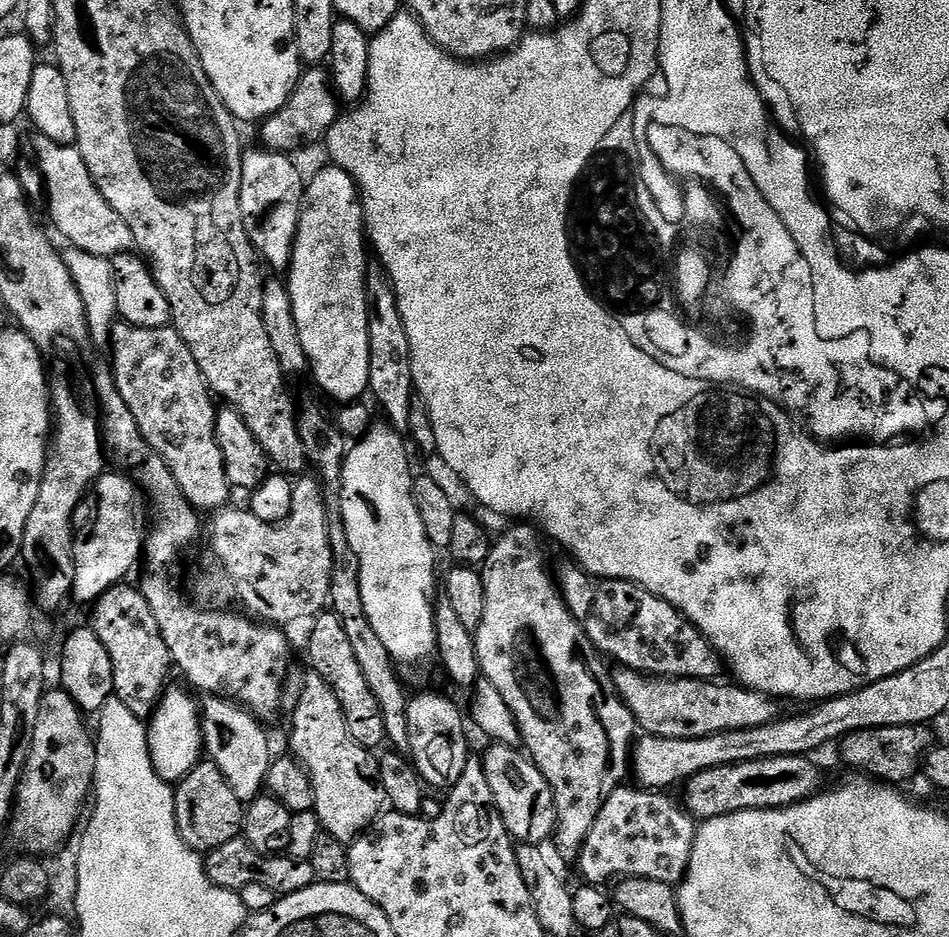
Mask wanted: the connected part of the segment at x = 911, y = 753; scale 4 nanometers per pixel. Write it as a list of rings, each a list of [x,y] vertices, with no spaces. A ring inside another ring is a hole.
[[[915,724],[914,726],[882,726],[870,730],[858,730],[845,736],[839,741],[840,756],[852,768],[857,768],[857,773],[871,778],[877,782],[883,782],[889,786],[904,786],[915,772],[921,771],[924,757],[932,751],[933,729],[927,724]]]

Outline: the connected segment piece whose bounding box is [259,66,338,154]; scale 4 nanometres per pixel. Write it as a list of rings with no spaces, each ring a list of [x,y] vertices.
[[[312,66],[301,75],[296,89],[282,110],[275,112],[259,125],[263,147],[285,154],[291,153],[291,148],[300,148],[303,144],[312,144],[315,140],[323,141],[338,119],[336,112],[338,96],[333,89],[332,77],[323,67]]]

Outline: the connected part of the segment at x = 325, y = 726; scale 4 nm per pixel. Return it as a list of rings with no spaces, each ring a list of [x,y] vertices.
[[[308,674],[304,680],[304,693],[292,712],[290,752],[310,774],[316,803],[314,811],[327,835],[345,842],[357,840],[385,811],[379,759],[350,738],[342,706],[338,706],[334,690],[330,690],[321,676]]]

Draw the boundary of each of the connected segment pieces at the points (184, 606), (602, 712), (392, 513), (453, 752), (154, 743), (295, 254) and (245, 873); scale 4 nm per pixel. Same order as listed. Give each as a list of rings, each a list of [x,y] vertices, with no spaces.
[[[107,363],[93,366],[92,392],[96,395],[94,404],[100,415],[100,436],[104,439],[107,463],[129,476],[146,497],[150,531],[144,541],[144,577],[138,581],[138,587],[146,602],[150,602],[150,610],[154,610],[154,622],[158,622],[162,642],[166,642],[173,665],[178,672],[180,668],[193,689],[201,688],[204,694],[235,700],[253,716],[268,722],[271,716],[279,714],[284,704],[284,679],[292,668],[292,644],[284,633],[287,631],[236,610],[207,612],[204,608],[195,608],[180,593],[172,577],[172,567],[195,546],[199,536],[201,539],[201,513],[192,507],[186,494],[182,494],[170,466],[166,466],[158,450],[142,438],[142,430],[138,430],[130,406],[126,406],[122,394],[118,394],[116,379]]]
[[[528,522],[513,524],[516,525],[501,540],[493,543],[482,565],[486,611],[474,633],[478,662],[483,679],[489,680],[494,690],[502,694],[506,706],[510,706],[510,714],[514,714],[520,731],[523,751],[538,766],[554,794],[554,844],[560,847],[566,859],[575,861],[586,842],[586,834],[590,834],[598,818],[598,810],[602,810],[606,798],[625,783],[624,775],[629,775],[638,725],[616,692],[613,673],[610,668],[608,672],[605,657],[596,651],[560,596],[550,568],[548,572],[548,556],[540,541],[541,533]]]
[[[376,422],[349,447],[348,455],[344,457],[344,469],[340,479],[340,506],[338,509],[340,517],[344,519],[344,529],[346,530],[346,538],[350,542],[350,550],[354,550],[354,554],[358,558],[360,585],[362,586],[362,606],[366,610],[366,618],[370,618],[370,626],[374,626],[378,638],[382,638],[382,646],[386,646],[386,650],[390,650],[393,660],[400,666],[420,664],[423,660],[430,659],[431,656],[433,659],[436,652],[434,614],[436,613],[436,601],[438,599],[438,576],[436,580],[436,556],[438,556],[438,552],[437,549],[432,547],[430,538],[426,534],[426,526],[422,526],[422,514],[418,514],[418,506],[412,493],[414,471],[412,472],[412,464],[408,461],[408,452],[404,449],[404,440],[405,437],[397,432],[391,424]]]
[[[424,692],[421,696],[413,695],[408,701],[408,717],[410,718],[410,759],[420,774],[425,785],[436,788],[451,789],[464,773],[470,749],[464,737],[464,720],[460,712],[444,696],[436,692]]]
[[[175,686],[169,687],[148,724],[148,745],[159,779],[179,782],[183,776],[190,774],[190,770],[194,770],[196,764],[201,763],[204,735],[200,729],[200,708],[192,701],[193,693],[188,692]]]
[[[327,167],[310,176],[304,189],[286,287],[294,306],[294,322],[298,322],[298,338],[302,338],[302,350],[306,350],[310,376],[326,395],[347,406],[368,392],[370,338],[366,274],[370,248],[366,243],[360,189],[346,170]]]
[[[240,836],[207,853],[204,861],[206,874],[214,885],[237,892],[246,886],[260,885],[273,890],[277,897],[289,896],[290,893],[308,888],[316,880],[311,861],[294,859],[287,854],[264,856]]]

